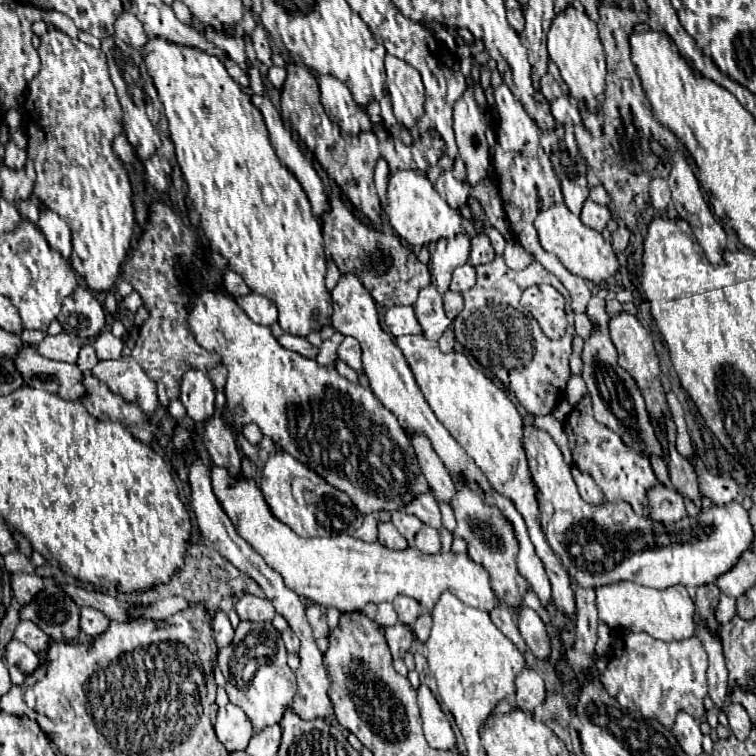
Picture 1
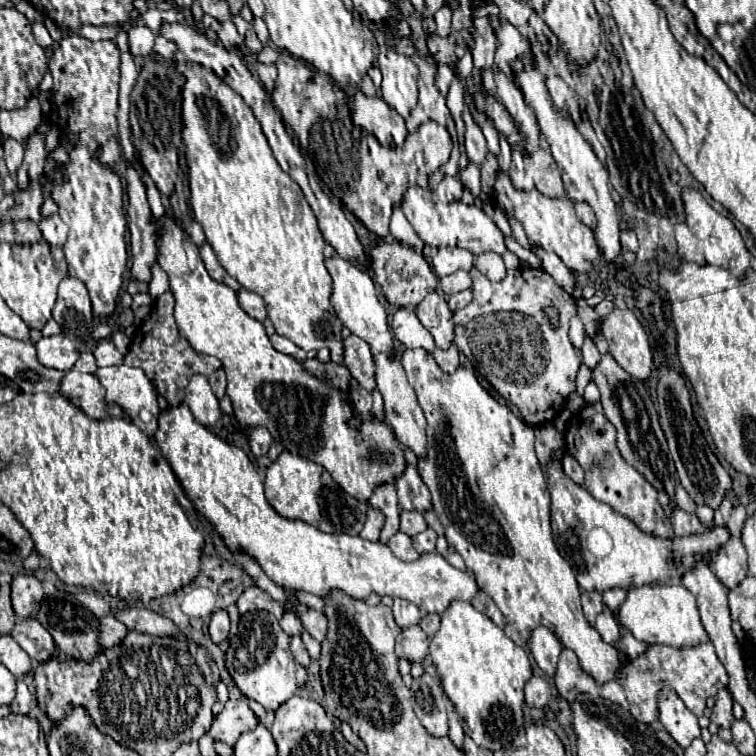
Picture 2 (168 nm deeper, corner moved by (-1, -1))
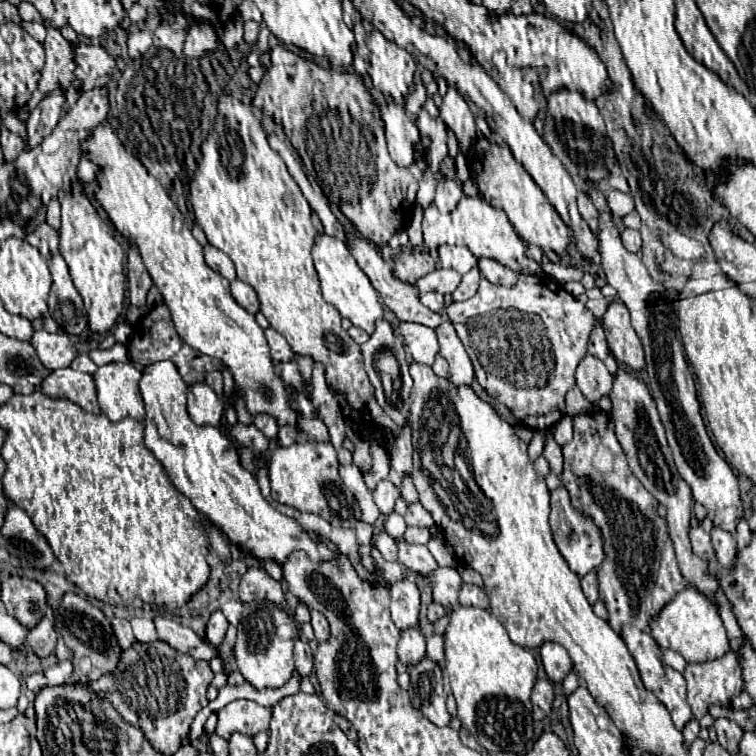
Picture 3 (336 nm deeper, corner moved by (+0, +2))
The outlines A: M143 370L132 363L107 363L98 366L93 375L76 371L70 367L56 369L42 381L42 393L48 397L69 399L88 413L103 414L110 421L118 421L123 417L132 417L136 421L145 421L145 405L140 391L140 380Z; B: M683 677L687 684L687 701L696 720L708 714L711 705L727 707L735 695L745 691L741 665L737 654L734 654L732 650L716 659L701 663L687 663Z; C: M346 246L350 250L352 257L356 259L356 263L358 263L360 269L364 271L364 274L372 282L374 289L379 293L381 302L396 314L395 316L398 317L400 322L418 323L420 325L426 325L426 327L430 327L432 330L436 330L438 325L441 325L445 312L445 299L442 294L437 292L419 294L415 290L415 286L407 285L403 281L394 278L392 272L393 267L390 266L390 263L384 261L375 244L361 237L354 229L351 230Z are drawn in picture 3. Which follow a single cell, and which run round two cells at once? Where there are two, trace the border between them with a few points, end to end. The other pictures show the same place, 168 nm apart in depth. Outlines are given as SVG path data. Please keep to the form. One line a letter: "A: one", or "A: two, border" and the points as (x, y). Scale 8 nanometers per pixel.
A: two, border (93, 375), (96, 400), (102, 412)
B: one
C: two, border (419, 294), (418, 298), (424, 305), (433, 312), (443, 315)

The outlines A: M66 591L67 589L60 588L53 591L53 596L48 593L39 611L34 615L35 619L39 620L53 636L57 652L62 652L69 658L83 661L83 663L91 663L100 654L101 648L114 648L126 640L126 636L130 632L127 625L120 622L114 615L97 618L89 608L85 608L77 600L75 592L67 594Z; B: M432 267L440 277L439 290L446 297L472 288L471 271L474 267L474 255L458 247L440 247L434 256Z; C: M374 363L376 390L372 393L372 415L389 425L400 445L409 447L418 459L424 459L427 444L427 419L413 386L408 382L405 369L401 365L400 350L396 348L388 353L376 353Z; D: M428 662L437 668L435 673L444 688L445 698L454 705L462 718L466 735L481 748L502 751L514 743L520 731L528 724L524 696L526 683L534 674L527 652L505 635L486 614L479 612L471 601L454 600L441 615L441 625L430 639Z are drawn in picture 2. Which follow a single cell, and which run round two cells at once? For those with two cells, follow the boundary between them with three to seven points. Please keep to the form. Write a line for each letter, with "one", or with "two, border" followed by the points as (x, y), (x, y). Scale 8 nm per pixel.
A: two, border (100, 619), (98, 627), (99, 645), (101, 647)
B: two, border (467, 273), (462, 269), (457, 269), (440, 277)
C: two, border (376, 388), (382, 397), (384, 421)
D: one

